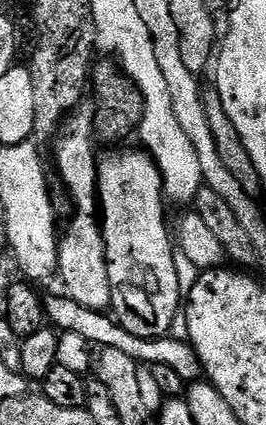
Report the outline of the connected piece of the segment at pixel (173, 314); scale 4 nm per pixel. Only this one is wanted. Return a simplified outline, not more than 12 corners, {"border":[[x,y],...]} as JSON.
{"border":[[141,148],[97,164],[111,310],[163,338],[183,306],[165,189]]}

